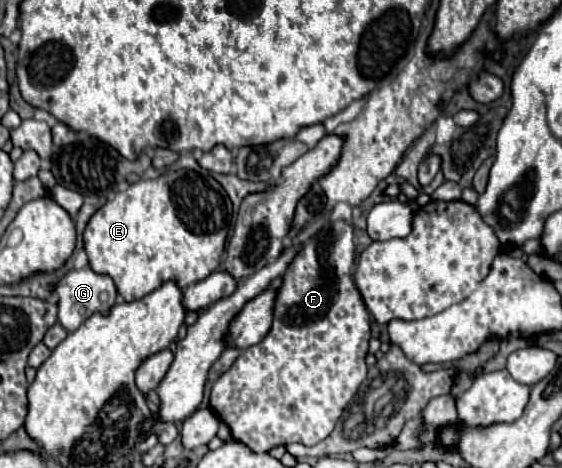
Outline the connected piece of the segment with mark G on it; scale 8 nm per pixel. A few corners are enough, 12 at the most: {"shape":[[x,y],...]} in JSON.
{"shape":[[92,268],[58,282],[58,320],[74,332],[118,300],[112,278]]}

